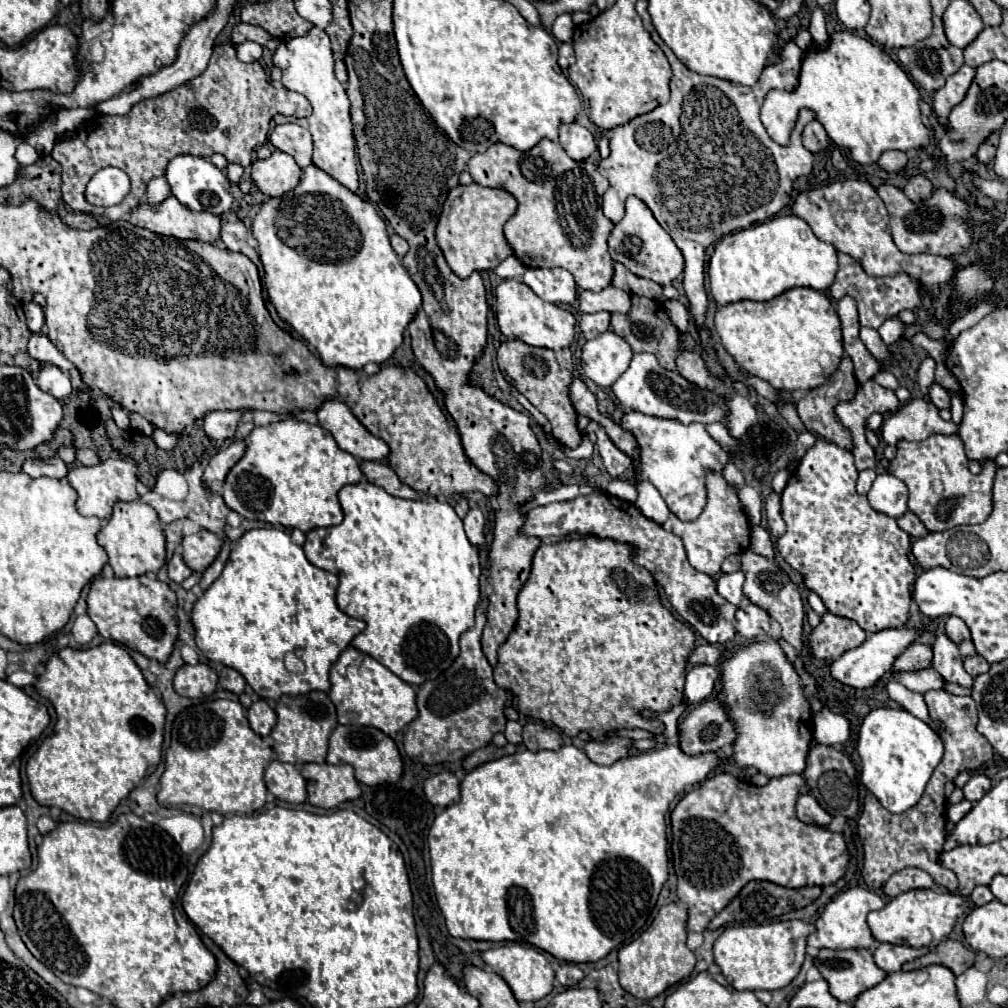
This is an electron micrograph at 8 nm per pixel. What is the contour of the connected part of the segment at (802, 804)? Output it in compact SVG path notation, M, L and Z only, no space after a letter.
M809 792L801 794L797 800L797 818L801 822L819 824L819 826L829 826L829 822L831 822L831 816L819 806L815 796L811 796Z

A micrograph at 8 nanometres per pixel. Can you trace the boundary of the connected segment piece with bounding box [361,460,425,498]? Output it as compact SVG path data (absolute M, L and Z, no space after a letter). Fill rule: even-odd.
M365 460L365 462L361 462L361 472L365 474L365 478L367 478L371 484L377 484L377 486L385 488L385 490L387 490L389 494L393 494L393 496L399 496L399 498L425 498L425 496L421 496L419 492L411 490L409 486L401 484L401 480L397 478L397 474L391 470L389 464Z

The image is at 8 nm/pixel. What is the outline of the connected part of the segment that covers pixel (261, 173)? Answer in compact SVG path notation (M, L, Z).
M275 150L265 160L255 160L253 164L253 184L265 196L283 196L299 184L301 168L295 158L287 152Z

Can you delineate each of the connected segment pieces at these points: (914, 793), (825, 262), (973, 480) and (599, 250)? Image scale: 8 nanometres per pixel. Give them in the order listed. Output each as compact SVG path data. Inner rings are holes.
M875 708L861 722L857 752L863 762L863 784L889 812L901 814L919 802L933 770L943 758L943 742L911 712L903 708Z
M783 214L759 222L747 230L725 234L709 260L711 296L719 306L755 300L767 302L789 288L809 286L813 290L827 290L837 272L837 250L819 240L809 224L793 214Z
M933 434L921 442L901 440L897 456L891 460L889 474L901 478L909 488L909 510L925 524L929 532L951 530L961 524L981 524L993 512L993 480L997 464L987 460L981 474L971 474L963 440L955 436Z
M543 138L527 152L519 152L507 144L493 144L483 154L475 154L469 160L467 170L471 172L473 182L489 188L503 188L517 198L519 208L505 224L505 238L511 244L515 256L527 268L565 268L573 274L577 286L583 290L597 292L609 286L613 276L613 262L607 252L607 236L613 228L613 222L601 210L603 194L609 188L609 182L599 174L595 164L575 162L557 142Z

